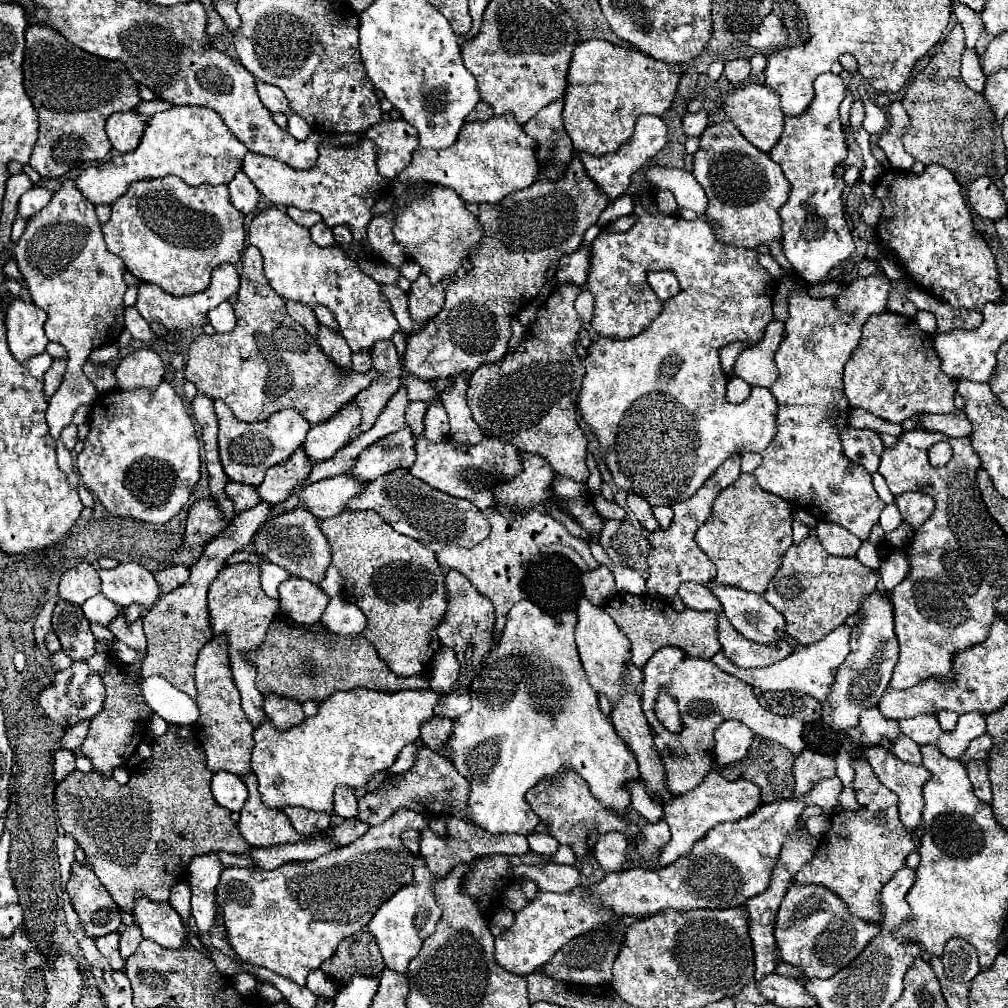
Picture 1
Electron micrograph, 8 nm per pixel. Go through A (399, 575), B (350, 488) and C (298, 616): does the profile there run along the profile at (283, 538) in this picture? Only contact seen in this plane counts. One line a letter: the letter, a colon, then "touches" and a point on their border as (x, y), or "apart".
A: touches (327, 539)
B: touches (311, 511)
C: touches (305, 579)

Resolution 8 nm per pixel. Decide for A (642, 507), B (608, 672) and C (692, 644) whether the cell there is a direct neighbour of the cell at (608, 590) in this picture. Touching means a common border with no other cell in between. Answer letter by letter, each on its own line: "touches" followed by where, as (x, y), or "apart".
A: apart
B: touches (592, 603)
C: touches (610, 599)

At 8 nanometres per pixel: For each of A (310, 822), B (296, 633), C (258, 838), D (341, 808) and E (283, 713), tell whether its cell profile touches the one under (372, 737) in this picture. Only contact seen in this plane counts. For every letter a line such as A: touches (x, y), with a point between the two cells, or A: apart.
A: touches (308, 808)
B: touches (373, 689)
C: touches (260, 795)
D: touches (333, 793)
E: touches (283, 729)

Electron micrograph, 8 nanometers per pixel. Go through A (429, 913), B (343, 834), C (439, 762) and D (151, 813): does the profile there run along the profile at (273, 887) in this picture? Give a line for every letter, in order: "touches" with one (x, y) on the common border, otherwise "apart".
A: touches (395, 892)
B: touches (355, 839)
C: touches (407, 809)
D: touches (217, 884)

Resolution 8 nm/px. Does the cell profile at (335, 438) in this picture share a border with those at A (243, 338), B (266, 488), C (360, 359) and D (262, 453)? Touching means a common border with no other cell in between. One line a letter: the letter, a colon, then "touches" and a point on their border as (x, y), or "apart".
A: touches (331, 416)
B: touches (306, 456)
C: apart
D: touches (305, 436)

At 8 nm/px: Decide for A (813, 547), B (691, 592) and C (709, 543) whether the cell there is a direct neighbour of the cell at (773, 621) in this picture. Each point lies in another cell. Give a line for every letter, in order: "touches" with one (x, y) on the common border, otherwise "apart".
A: touches (777, 611)
B: touches (715, 597)
C: touches (737, 587)

